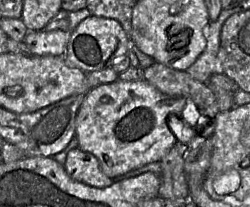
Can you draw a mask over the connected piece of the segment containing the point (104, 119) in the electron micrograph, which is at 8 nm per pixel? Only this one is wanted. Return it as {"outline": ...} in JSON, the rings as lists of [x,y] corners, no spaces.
{"outline":[[[145,79],[117,80],[89,90],[76,117],[78,147],[93,154],[110,178],[146,164],[161,161],[188,130],[201,124],[201,111],[193,98],[172,98],[162,94]]]}

